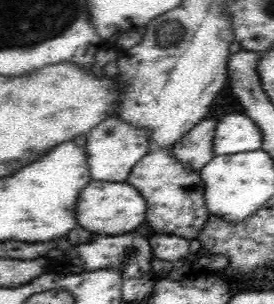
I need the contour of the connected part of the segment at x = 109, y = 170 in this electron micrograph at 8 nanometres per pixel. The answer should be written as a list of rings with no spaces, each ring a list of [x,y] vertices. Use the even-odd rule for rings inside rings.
[[[111,116],[111,118],[107,118],[107,120],[103,120],[99,126],[95,126],[95,128],[87,134],[86,144],[86,162],[91,174],[91,180],[114,183],[127,181],[131,170],[142,160],[144,156],[150,154],[153,148],[151,134],[147,131],[147,129],[135,129],[134,126],[125,124],[123,120],[113,118],[113,116]]]

